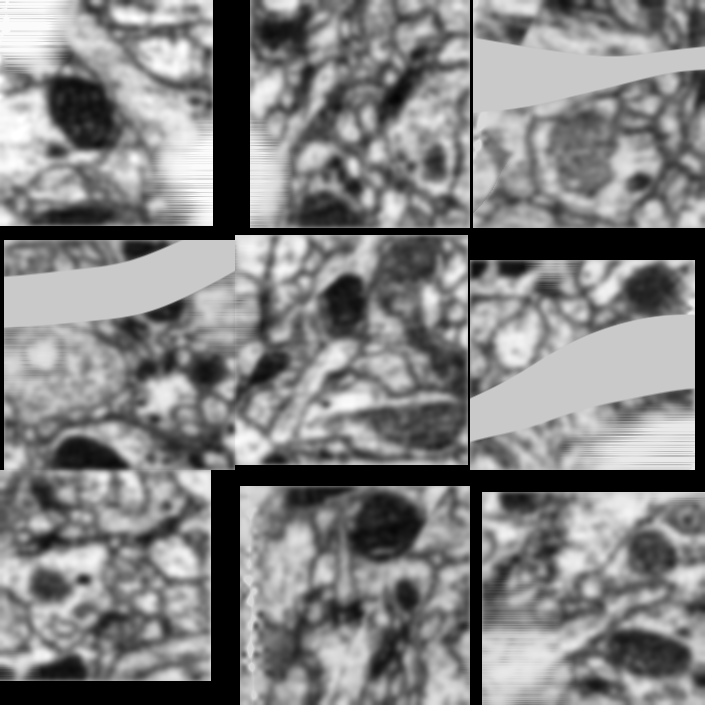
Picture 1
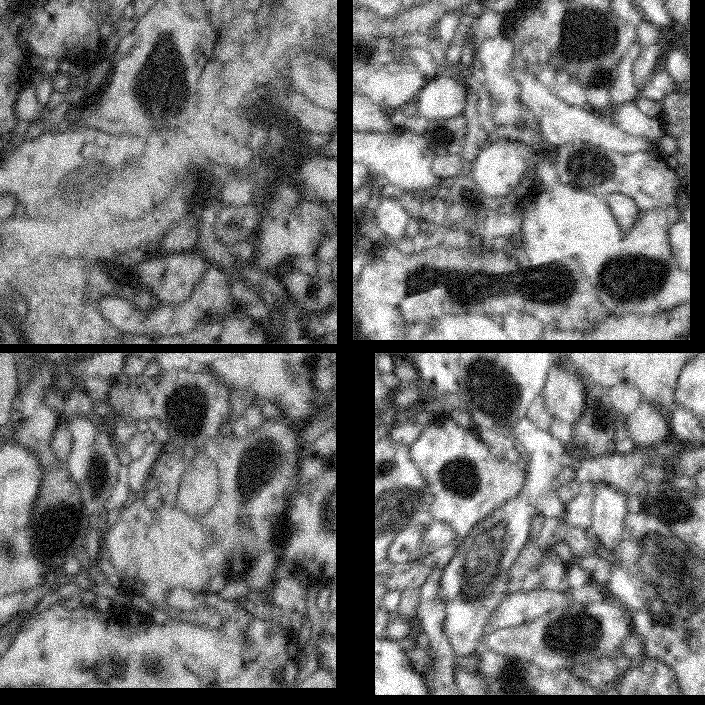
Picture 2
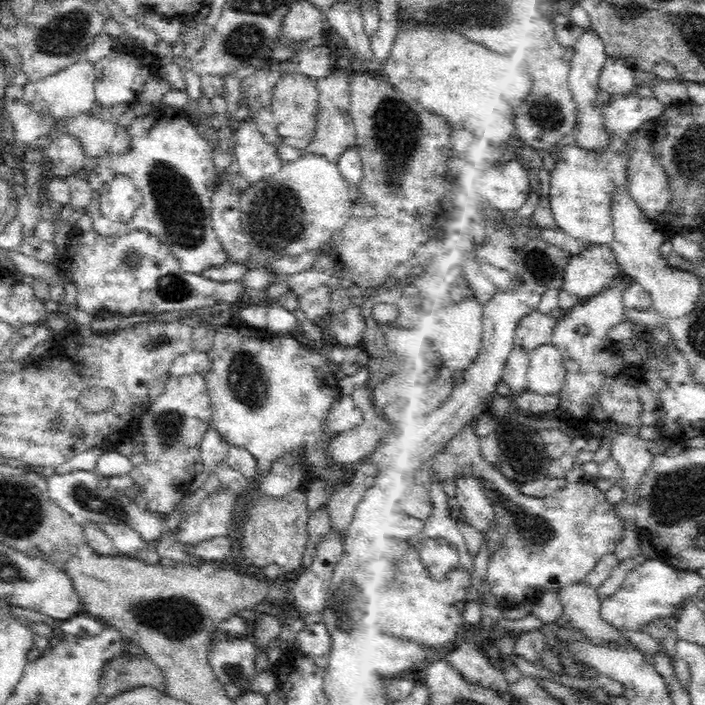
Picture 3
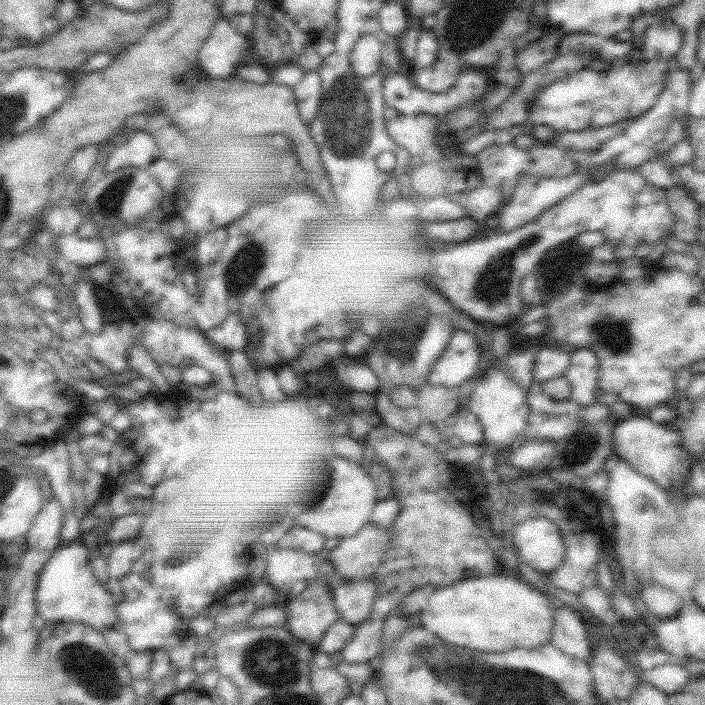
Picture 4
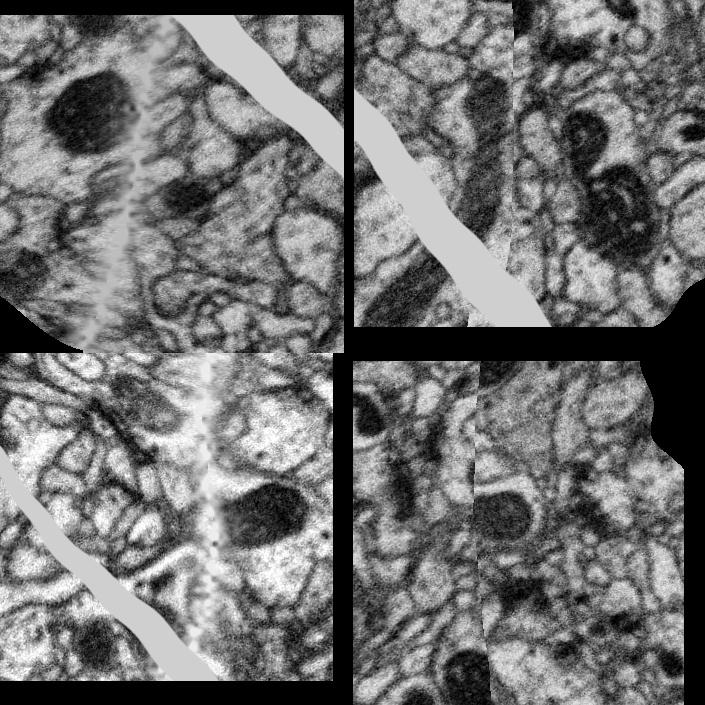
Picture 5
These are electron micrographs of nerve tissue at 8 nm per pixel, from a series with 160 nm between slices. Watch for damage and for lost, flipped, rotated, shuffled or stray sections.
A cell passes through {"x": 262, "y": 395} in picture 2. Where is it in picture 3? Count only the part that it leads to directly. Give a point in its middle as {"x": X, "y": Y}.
{"x": 269, "y": 395}

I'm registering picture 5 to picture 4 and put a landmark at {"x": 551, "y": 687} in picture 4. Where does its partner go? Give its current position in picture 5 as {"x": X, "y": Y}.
{"x": 373, "y": 306}

